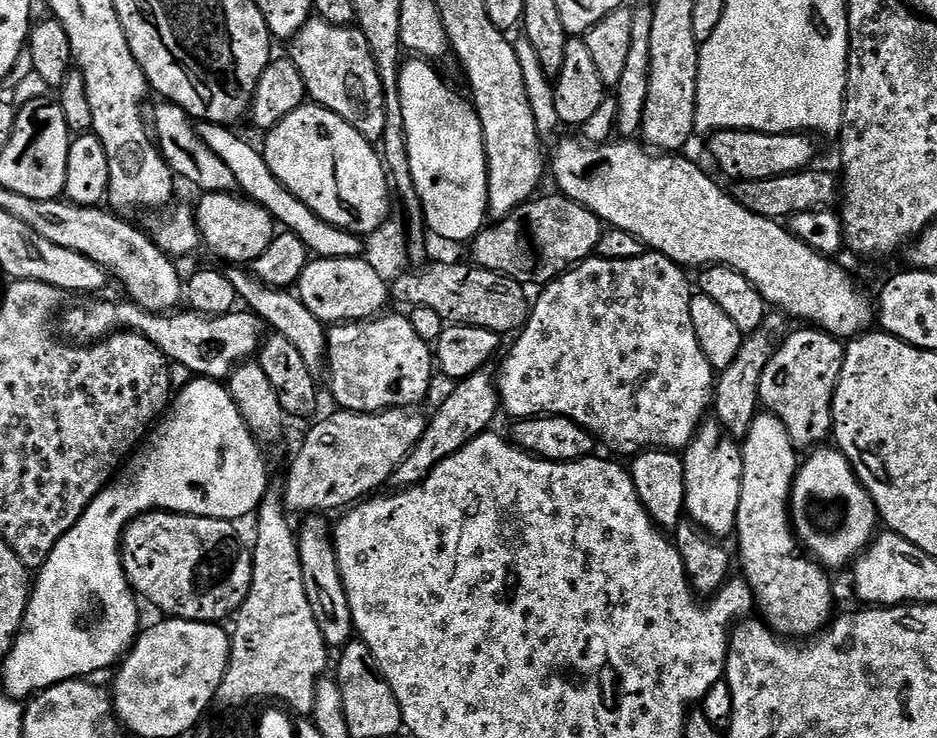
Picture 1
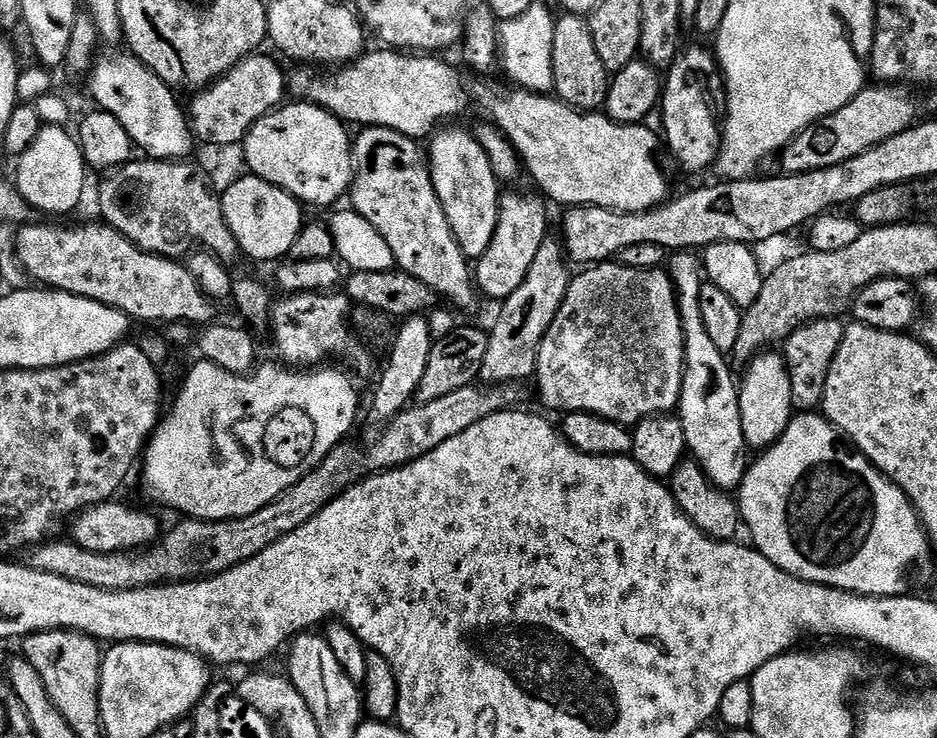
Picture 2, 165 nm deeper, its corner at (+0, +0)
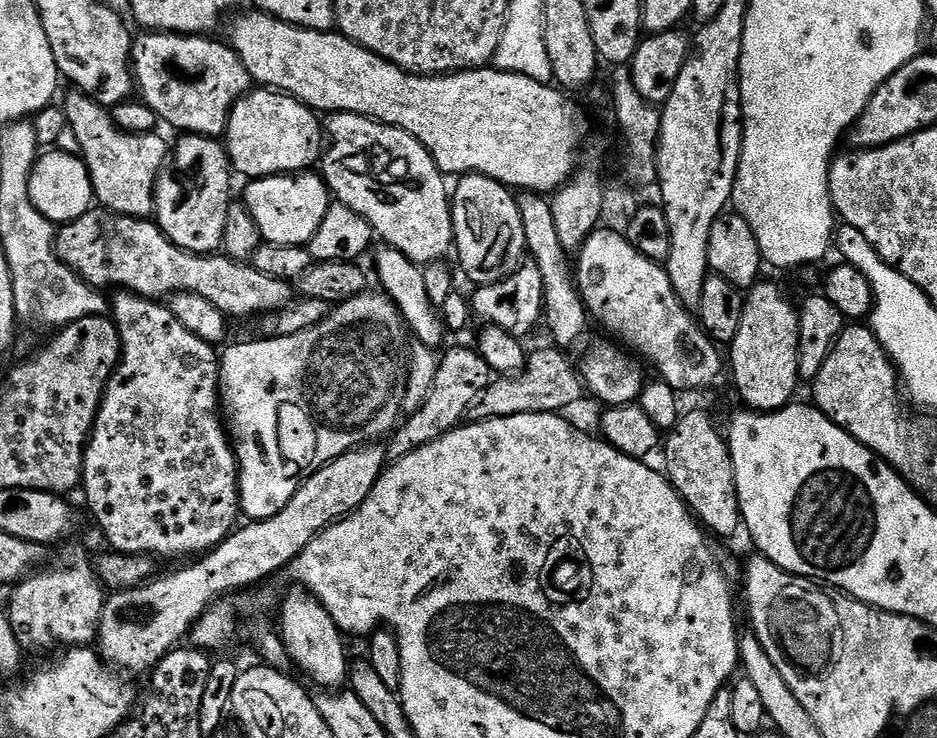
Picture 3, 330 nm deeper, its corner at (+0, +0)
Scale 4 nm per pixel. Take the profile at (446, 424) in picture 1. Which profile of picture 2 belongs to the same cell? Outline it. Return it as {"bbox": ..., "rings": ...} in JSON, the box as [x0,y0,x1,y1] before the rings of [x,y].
{"bbox":[479,238,570,385],"rings":[[[549,238],[538,246],[538,255],[530,266],[530,274],[526,274],[526,282],[499,305],[500,313],[488,332],[486,358],[482,358],[479,375],[485,385],[525,382],[535,377],[540,344],[562,306],[562,298],[566,298],[570,279],[567,263],[566,249],[559,239]]]}

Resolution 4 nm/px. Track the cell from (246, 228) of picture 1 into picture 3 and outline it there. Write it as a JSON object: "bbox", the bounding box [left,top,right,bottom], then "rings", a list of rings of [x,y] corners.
{"bbox":[242,174,330,248],"rings":[[[281,174],[262,176],[247,181],[248,189],[242,196],[242,203],[248,207],[254,222],[258,222],[261,241],[265,244],[277,244],[285,248],[307,246],[314,238],[322,218],[330,203],[328,185],[323,175],[316,174]]]}

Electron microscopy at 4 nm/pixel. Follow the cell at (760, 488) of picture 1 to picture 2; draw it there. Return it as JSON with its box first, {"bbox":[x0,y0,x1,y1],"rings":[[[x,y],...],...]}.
{"bbox":[738,350,794,449],"rings":[[[768,350],[755,356],[743,372],[744,380],[742,376],[738,384],[742,410],[742,434],[746,434],[749,449],[770,448],[780,441],[794,415],[788,367],[779,351]]]}

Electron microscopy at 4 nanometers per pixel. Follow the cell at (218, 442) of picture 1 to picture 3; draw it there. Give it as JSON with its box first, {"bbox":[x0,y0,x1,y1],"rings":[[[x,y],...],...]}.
{"bbox":[220,290,410,521],"rings":[[[365,290],[352,300],[335,305],[321,324],[293,336],[255,338],[249,344],[229,343],[223,349],[220,406],[236,461],[240,463],[240,510],[249,521],[274,518],[317,468],[346,454],[363,440],[376,442],[387,437],[397,427],[408,380],[410,336],[396,303],[383,291],[375,291]]]}

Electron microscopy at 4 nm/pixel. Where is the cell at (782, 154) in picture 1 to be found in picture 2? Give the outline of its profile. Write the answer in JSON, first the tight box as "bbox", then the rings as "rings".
{"bbox":[778,86,917,173],"rings":[[[876,86],[861,88],[859,94],[842,110],[834,110],[834,114],[824,116],[818,122],[806,126],[791,142],[782,149],[778,159],[785,173],[813,172],[826,166],[838,166],[838,162],[846,162],[866,150],[870,146],[878,146],[878,142],[886,142],[886,138],[894,138],[894,134],[902,134],[902,130],[917,123],[916,96],[908,86]]]}

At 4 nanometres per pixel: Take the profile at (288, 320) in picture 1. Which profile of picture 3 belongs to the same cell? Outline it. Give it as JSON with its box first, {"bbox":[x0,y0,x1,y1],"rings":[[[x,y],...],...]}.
{"bbox":[62,90,170,217],"rings":[[[79,90],[69,93],[62,107],[68,114],[68,127],[74,130],[74,138],[78,138],[79,155],[88,167],[95,203],[120,216],[151,217],[156,202],[156,177],[170,159],[170,144],[152,132],[122,131],[103,104],[88,99]]]}

